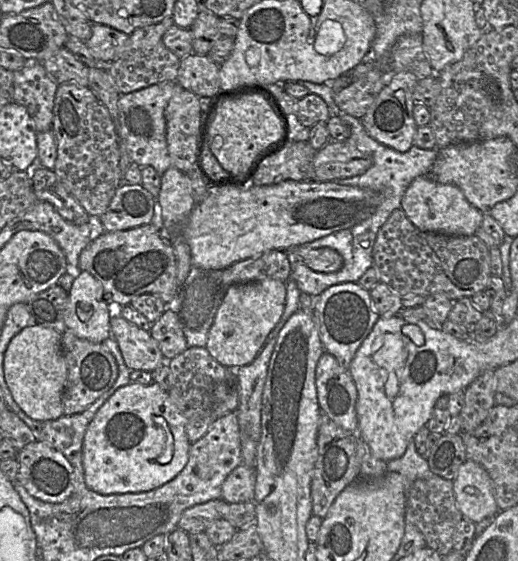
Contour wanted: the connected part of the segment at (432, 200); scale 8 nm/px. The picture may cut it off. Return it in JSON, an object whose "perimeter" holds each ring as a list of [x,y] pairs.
{"perimeter":[[[430,175],[419,176],[411,182],[403,195],[401,208],[419,230],[445,235],[474,235],[483,219],[483,213],[467,201],[460,188],[439,183]]]}

